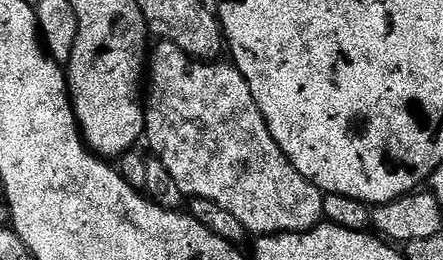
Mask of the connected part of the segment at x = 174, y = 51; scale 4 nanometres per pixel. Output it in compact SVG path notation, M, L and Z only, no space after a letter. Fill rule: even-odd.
M157 42L151 48L150 58L146 63L146 106L144 107L144 135L146 143L152 146L151 154L166 165L170 177L178 181L178 189L185 197L196 196L212 201L222 209L226 209L231 216L236 217L248 233L259 237L262 235L280 235L283 231L308 231L311 227L324 219L323 199L325 192L319 191L309 179L302 178L294 169L294 165L282 153L278 141L270 133L266 121L262 117L262 109L258 109L258 101L254 101L254 93L250 93L250 85L246 85L246 77L231 62L228 61L197 61L186 54L178 45Z

